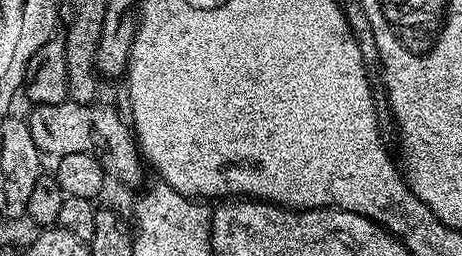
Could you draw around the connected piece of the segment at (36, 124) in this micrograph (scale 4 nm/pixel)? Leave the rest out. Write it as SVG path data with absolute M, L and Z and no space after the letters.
M101 102L40 104L28 115L32 139L43 156L61 157L66 154L84 153L94 155L105 170L115 175L126 187L143 186L142 165L144 159L136 144L131 126L110 107L101 107Z

